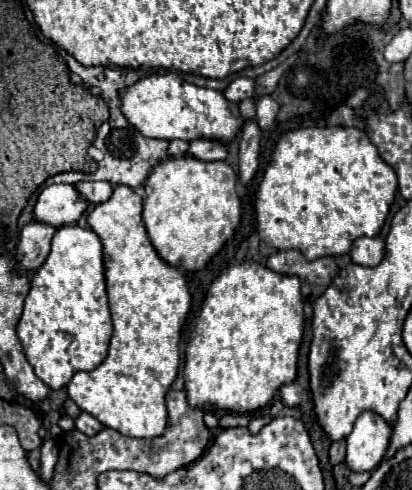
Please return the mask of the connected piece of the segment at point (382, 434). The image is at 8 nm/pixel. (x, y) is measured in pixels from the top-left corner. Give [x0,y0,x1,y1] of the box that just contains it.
[346,411,392,473]

